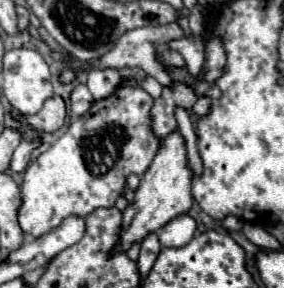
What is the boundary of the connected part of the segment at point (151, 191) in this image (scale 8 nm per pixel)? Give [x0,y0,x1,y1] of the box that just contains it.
[113,131,193,253]

